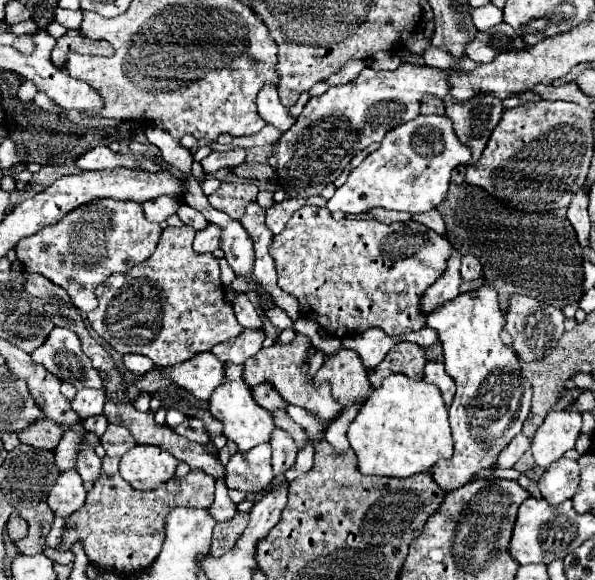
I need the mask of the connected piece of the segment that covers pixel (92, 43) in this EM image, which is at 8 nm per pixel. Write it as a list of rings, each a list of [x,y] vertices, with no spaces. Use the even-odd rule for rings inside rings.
[[[68,30],[62,38],[56,40],[56,46],[52,50],[52,62],[56,66],[62,66],[66,62],[68,52],[82,52],[82,54],[96,54],[96,56],[112,56],[114,48],[106,40],[90,40],[82,36],[78,30]]]

